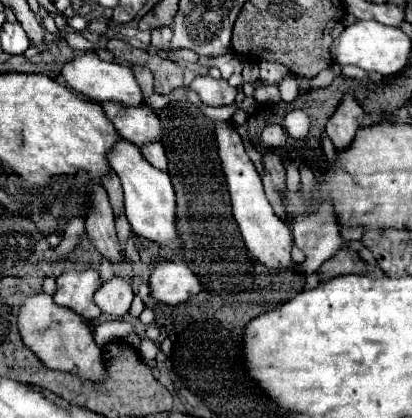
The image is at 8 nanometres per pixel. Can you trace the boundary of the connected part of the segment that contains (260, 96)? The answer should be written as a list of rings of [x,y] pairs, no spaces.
[[[259,81],[255,85],[255,99],[261,105],[277,105],[277,103],[281,103],[281,95],[279,95],[277,85],[267,85],[263,81]]]

